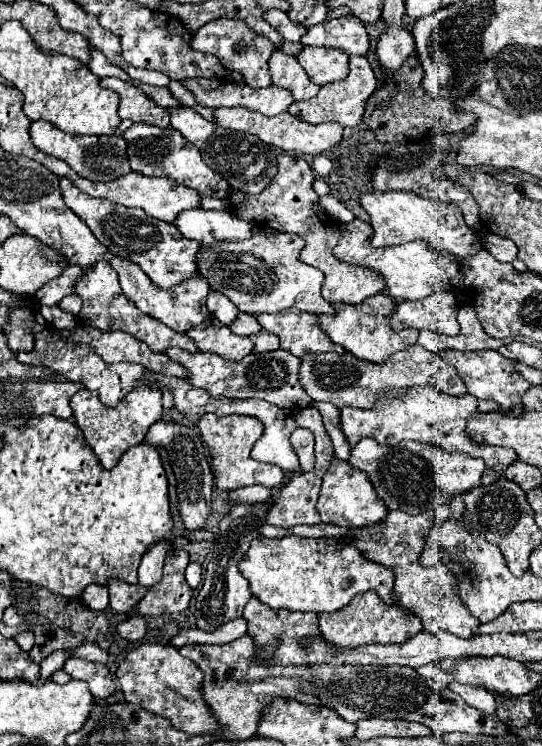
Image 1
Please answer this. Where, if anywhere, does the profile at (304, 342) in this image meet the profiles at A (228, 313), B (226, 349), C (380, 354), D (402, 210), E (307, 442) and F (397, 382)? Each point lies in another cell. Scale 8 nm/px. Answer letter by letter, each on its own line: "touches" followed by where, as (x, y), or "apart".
A: apart
B: apart
C: touches (329, 336)
D: apart
E: apart
F: touches (323, 352)

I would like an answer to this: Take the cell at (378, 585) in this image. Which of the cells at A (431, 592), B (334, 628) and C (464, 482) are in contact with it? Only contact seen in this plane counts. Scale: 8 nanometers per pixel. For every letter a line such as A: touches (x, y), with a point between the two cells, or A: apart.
A: touches (377, 563)
B: touches (354, 597)
C: apart

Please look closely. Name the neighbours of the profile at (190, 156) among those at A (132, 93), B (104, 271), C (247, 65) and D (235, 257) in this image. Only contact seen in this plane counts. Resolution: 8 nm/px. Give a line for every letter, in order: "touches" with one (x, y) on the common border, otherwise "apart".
A: touches (152, 125)
B: apart
C: apart
D: apart

